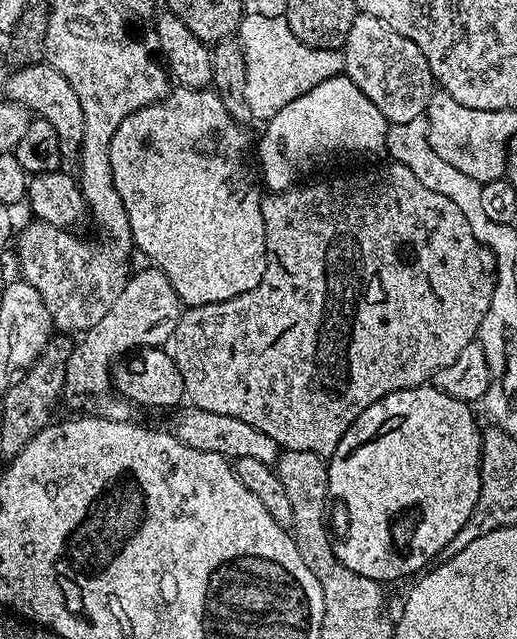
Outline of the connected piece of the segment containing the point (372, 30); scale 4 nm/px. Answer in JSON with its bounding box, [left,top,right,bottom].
[344,14,434,125]

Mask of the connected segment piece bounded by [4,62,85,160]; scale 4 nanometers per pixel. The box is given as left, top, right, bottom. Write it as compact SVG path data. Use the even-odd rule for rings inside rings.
M31 64L29 67L16 68L6 82L5 97L12 102L25 106L41 119L50 122L58 133L59 152L63 159L75 159L80 152L85 137L85 114L78 94L70 82L54 70L51 64Z

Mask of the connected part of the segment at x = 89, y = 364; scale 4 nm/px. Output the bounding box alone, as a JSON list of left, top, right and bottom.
[66,266,182,397]

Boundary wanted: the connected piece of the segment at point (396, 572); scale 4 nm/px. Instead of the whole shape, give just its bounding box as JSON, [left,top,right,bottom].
[327,386,482,582]

